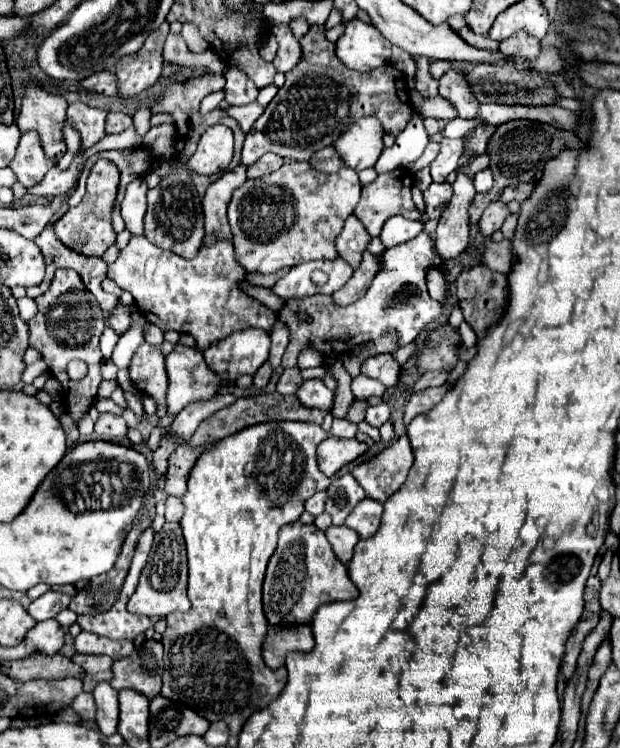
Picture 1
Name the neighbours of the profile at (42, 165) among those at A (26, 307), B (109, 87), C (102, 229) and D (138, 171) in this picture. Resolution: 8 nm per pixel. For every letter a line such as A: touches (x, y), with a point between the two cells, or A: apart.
A: apart
B: apart
C: apart
D: apart

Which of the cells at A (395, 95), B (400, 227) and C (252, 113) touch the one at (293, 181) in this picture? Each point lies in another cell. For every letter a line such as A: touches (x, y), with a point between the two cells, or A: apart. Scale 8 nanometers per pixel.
A: touches (296, 160)
B: apart
C: apart

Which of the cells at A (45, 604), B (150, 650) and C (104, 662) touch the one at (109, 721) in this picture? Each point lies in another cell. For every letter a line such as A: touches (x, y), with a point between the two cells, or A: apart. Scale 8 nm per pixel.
A: apart
B: touches (112, 686)
C: touches (99, 683)

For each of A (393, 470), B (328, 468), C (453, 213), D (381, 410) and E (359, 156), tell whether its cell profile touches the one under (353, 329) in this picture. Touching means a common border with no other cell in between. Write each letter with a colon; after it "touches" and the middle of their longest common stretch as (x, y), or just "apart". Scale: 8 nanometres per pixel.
A: apart
B: apart
C: touches (433, 249)
D: apart
E: apart

